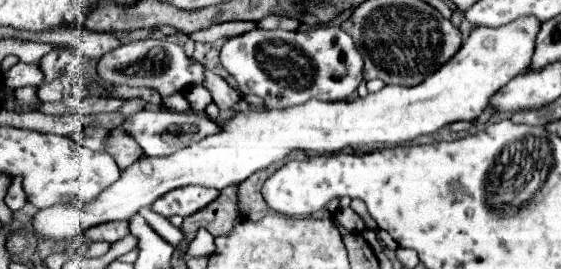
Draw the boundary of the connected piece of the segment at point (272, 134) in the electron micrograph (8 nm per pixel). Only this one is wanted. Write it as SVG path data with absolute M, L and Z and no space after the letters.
M528 16L498 28L476 26L446 66L440 66L440 70L430 74L426 82L412 88L384 86L380 92L368 94L366 98L340 102L310 100L302 106L282 110L264 108L236 112L220 124L220 132L210 134L200 142L166 158L138 160L134 166L124 170L122 176L92 204L44 208L34 216L32 226L44 240L72 240L90 226L112 220L128 220L142 206L152 206L154 200L174 188L198 184L224 190L226 186L240 184L254 172L284 160L292 150L324 156L346 148L360 152L368 150L372 144L386 144L392 148L422 134L434 134L452 122L474 120L490 106L490 98L506 82L528 70L540 24L542 22L538 18Z

